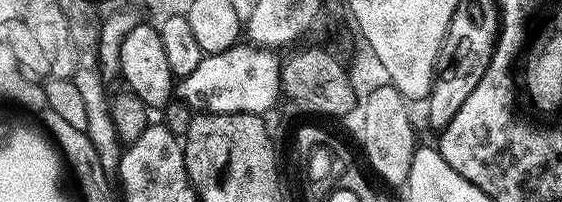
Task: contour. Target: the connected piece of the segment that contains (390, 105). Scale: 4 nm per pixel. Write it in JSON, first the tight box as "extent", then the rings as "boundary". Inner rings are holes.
{"extent":[362,83,418,186],"boundary":[[[383,83],[384,85],[380,85],[377,89],[372,89],[368,93],[368,98],[363,98],[362,101],[362,109],[364,105],[364,153],[368,156],[368,161],[372,164],[372,169],[377,173],[378,176],[381,177],[382,180],[385,181],[388,185],[400,185],[403,186],[408,179],[408,172],[410,171],[410,163],[414,159],[414,155],[416,154],[416,150],[418,148],[418,142],[416,142],[416,129],[412,126],[412,113],[408,108],[410,108],[409,102],[406,98],[403,97],[400,92],[398,92],[395,87],[392,86],[391,83]]]}

